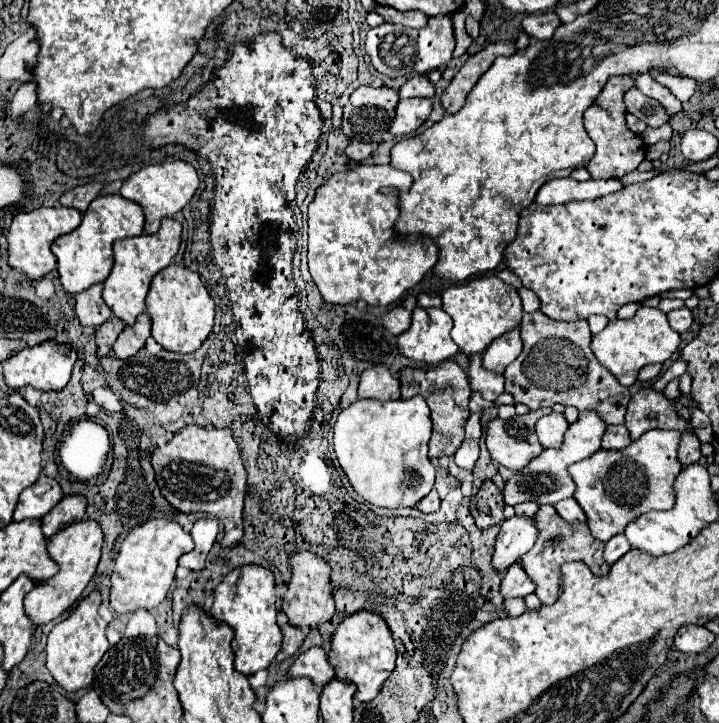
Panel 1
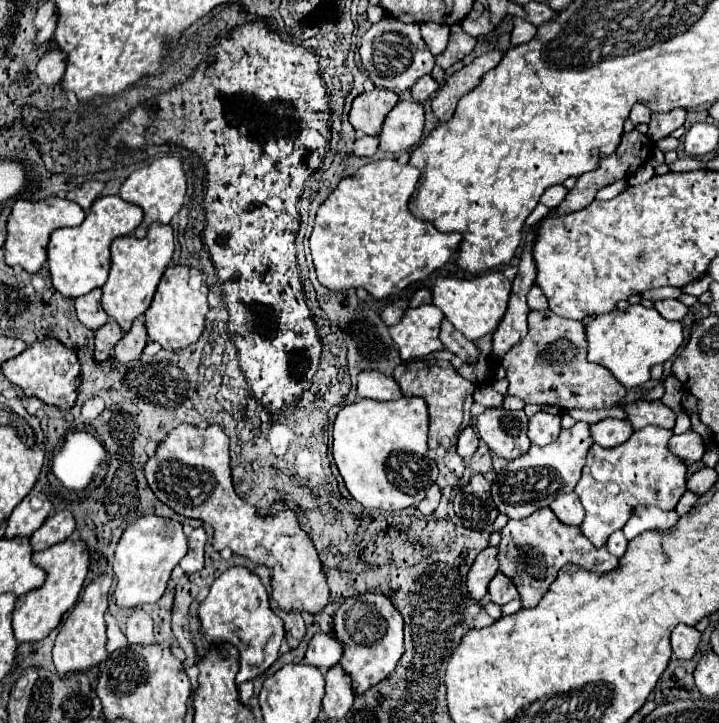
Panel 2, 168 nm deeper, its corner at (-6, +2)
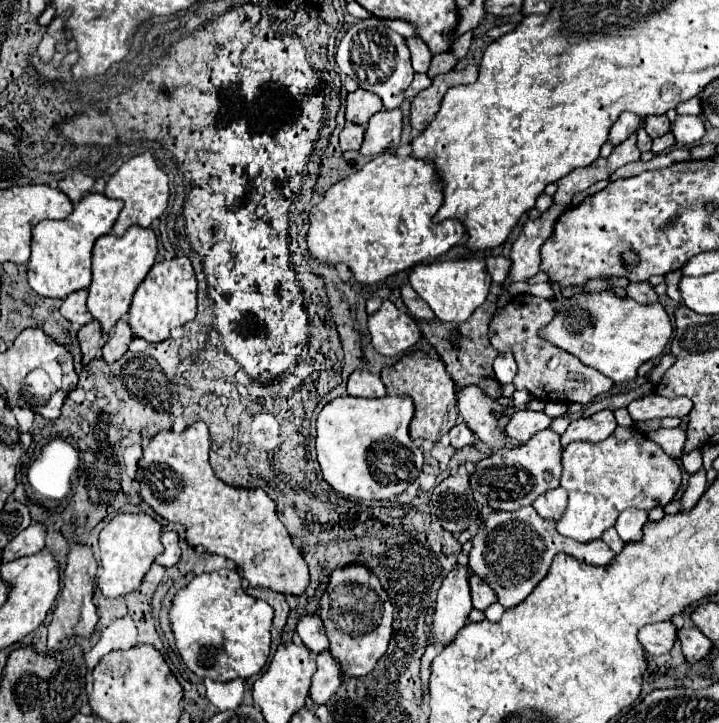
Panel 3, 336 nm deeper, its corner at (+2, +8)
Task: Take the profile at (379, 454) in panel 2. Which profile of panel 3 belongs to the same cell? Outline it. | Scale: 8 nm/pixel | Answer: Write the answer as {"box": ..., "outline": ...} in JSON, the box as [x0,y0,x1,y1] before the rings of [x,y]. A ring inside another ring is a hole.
{"box":[315,370,423,500],"outline":[[[355,370],[349,376],[347,394],[349,396],[325,404],[317,418],[315,446],[323,478],[333,486],[333,490],[345,496],[391,500],[405,492],[423,470],[423,452],[413,446],[409,436],[409,424],[415,412],[413,400],[407,394],[385,396],[387,390],[381,378],[367,370]]]}

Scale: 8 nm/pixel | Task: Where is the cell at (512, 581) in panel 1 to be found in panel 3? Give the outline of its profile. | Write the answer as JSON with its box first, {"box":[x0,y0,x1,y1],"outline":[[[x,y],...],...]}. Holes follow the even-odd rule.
{"box":[469,576,495,610],"outline":[[[479,576],[469,578],[471,584],[471,598],[473,598],[473,608],[485,610],[489,604],[495,602],[495,592],[491,592],[491,586],[485,580],[479,580]]]}

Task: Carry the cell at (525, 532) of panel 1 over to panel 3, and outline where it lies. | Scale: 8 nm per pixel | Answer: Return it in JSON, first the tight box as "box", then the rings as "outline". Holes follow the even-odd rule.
{"box":[433,564,471,644],"outline":[[[457,564],[445,578],[437,594],[433,614],[433,638],[441,644],[449,644],[457,632],[467,624],[471,608],[471,588],[467,584],[471,576],[469,564]]]}

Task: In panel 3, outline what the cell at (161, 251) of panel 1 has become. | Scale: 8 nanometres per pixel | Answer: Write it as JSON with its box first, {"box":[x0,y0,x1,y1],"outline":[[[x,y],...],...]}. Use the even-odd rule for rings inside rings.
{"box":[87,226,157,332],"outline":[[[131,226],[123,236],[105,234],[93,246],[93,282],[89,286],[87,308],[101,322],[103,332],[109,332],[123,314],[129,312],[131,300],[139,284],[149,274],[157,258],[157,236],[151,228]]]}

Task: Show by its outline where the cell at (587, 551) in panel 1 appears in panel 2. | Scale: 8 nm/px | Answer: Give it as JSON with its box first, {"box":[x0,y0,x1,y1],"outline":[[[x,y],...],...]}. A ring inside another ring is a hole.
{"box":[497,508,617,608],"outline":[[[539,508],[529,518],[509,520],[501,528],[501,540],[497,544],[497,562],[499,572],[513,580],[523,608],[533,608],[543,594],[549,590],[551,582],[557,578],[557,572],[565,564],[577,564],[591,572],[609,572],[617,568],[617,556],[613,556],[605,546],[595,548],[577,526],[563,526],[549,508]],[[509,530],[509,532],[507,532]]]}

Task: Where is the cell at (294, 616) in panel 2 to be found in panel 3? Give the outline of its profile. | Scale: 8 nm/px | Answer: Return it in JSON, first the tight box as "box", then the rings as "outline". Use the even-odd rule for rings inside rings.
{"box":[249,588,289,632],"outline":[[[249,588],[249,594],[251,594],[251,596],[255,596],[255,598],[265,600],[269,606],[273,606],[273,610],[275,610],[273,626],[281,632],[281,630],[283,630],[283,626],[287,624],[287,616],[289,616],[289,604],[287,604],[285,596],[283,596],[283,594],[279,594],[279,592],[267,590],[267,588],[259,588],[259,590]]]}

